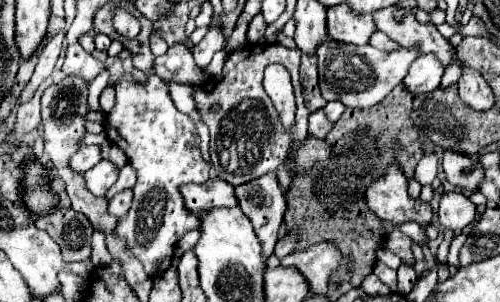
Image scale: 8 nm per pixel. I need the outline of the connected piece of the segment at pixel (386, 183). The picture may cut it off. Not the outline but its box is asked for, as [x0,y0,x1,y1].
[366,164,434,226]

